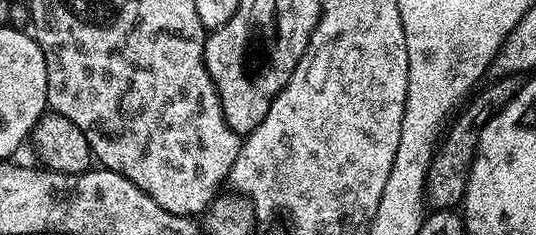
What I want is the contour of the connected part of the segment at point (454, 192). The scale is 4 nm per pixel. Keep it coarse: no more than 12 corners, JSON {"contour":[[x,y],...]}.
{"contour":[[516,75],[482,87],[448,125],[425,179],[430,209],[464,201],[477,139]]}

